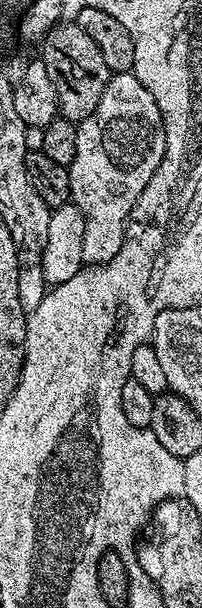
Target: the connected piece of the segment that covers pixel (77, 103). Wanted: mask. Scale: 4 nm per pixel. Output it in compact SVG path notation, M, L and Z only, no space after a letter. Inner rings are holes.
M74 23L54 25L47 30L41 44L41 59L45 63L45 71L49 71L49 79L53 79L60 114L76 123L84 121L89 115L93 115L93 111L97 111L97 103L101 103L101 91L105 91L107 81L113 75L111 70L105 67L101 50L97 48L97 43L93 43L93 39L89 39L89 35L85 35L85 31L81 31L81 27Z

